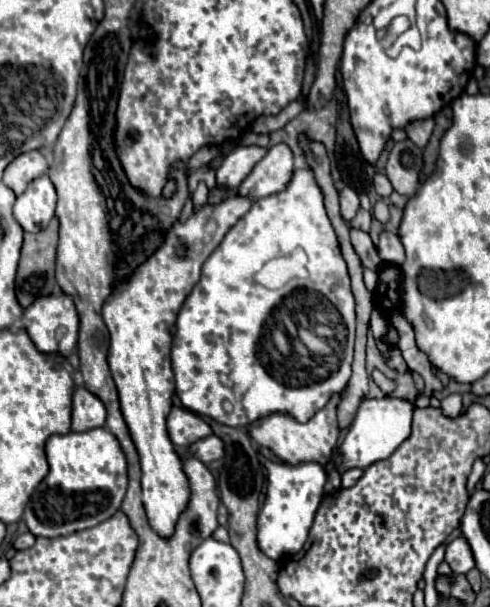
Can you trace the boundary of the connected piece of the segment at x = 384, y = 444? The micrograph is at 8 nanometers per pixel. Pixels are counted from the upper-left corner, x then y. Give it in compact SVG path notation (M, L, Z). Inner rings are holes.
M383 397L383 399L365 399L355 415L351 429L347 431L343 443L339 445L339 469L347 471L353 467L367 469L371 463L379 459L387 459L407 437L411 431L411 411L413 405L397 399L397 397Z

